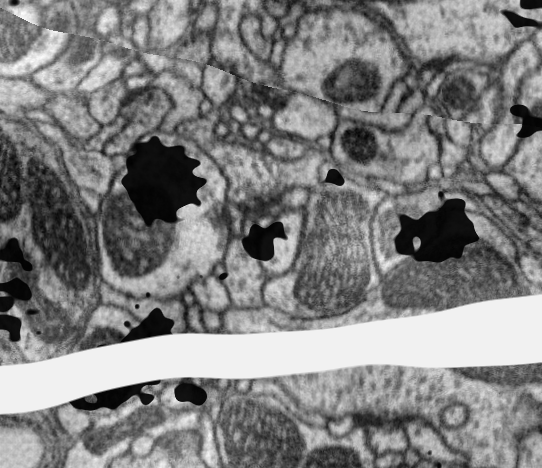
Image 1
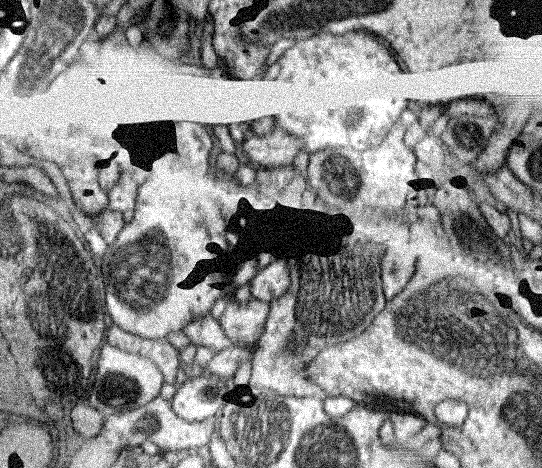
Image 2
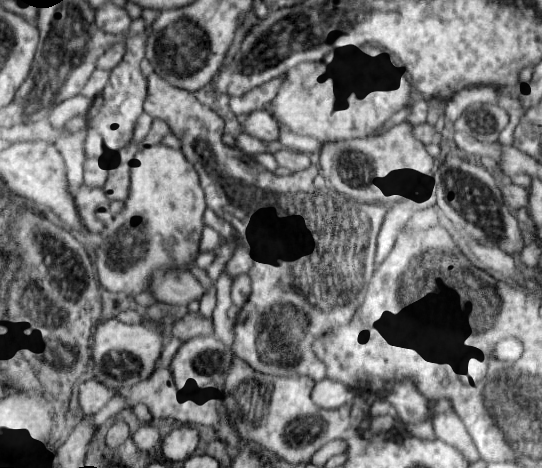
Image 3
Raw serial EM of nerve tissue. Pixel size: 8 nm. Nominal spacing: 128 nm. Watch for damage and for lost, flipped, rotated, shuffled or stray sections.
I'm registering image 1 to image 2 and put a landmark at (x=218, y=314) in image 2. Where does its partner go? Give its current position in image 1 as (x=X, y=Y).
(x=218, y=265)

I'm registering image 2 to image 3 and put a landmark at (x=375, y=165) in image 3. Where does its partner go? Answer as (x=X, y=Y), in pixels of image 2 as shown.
(x=366, y=179)

